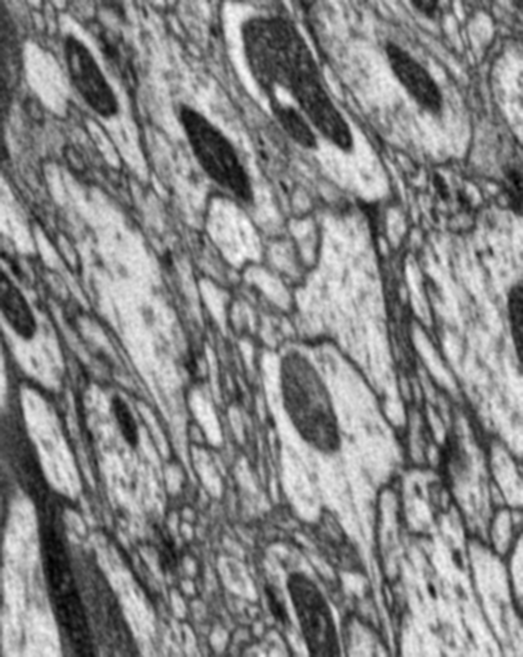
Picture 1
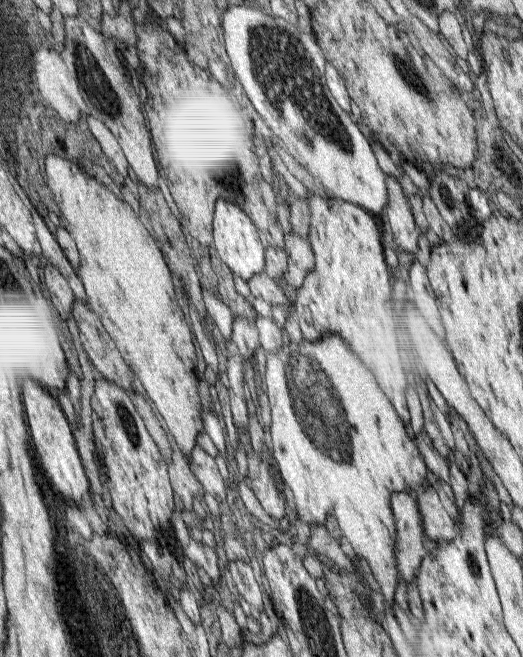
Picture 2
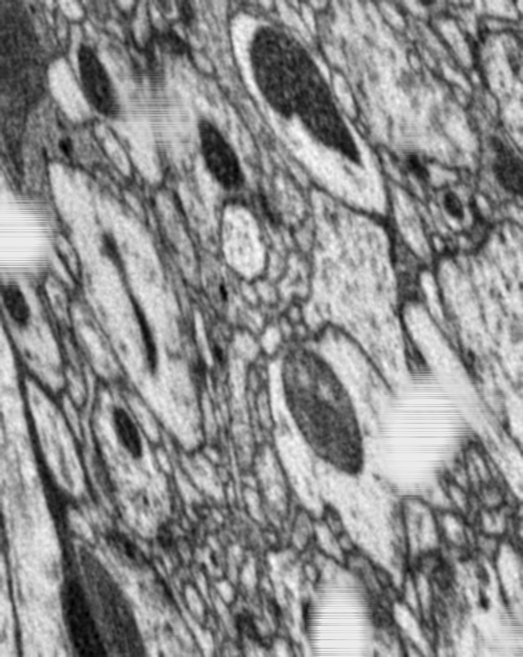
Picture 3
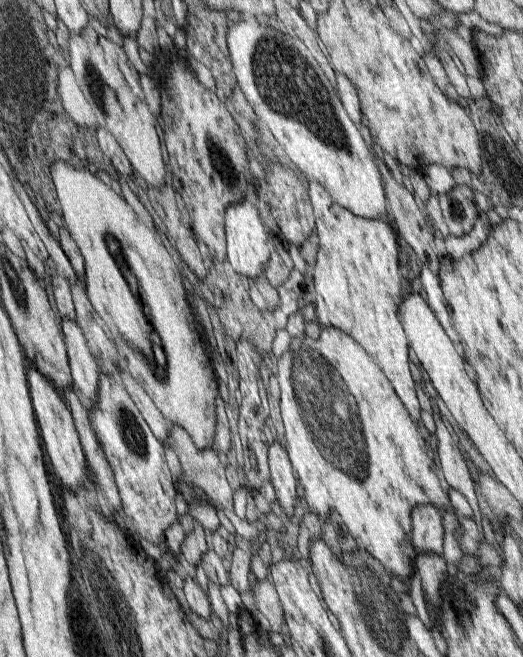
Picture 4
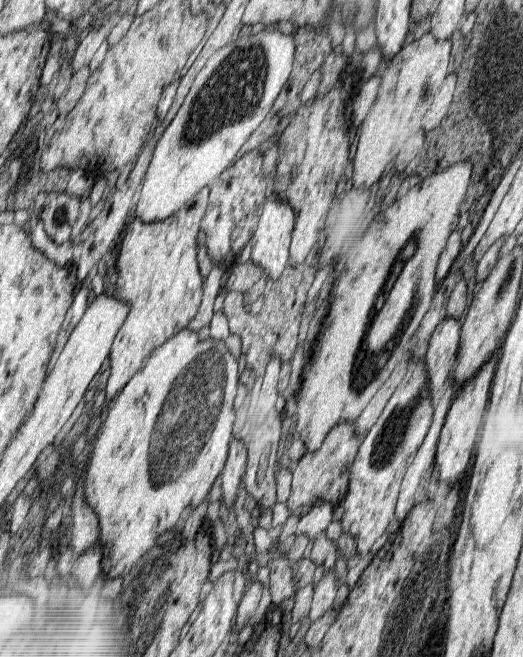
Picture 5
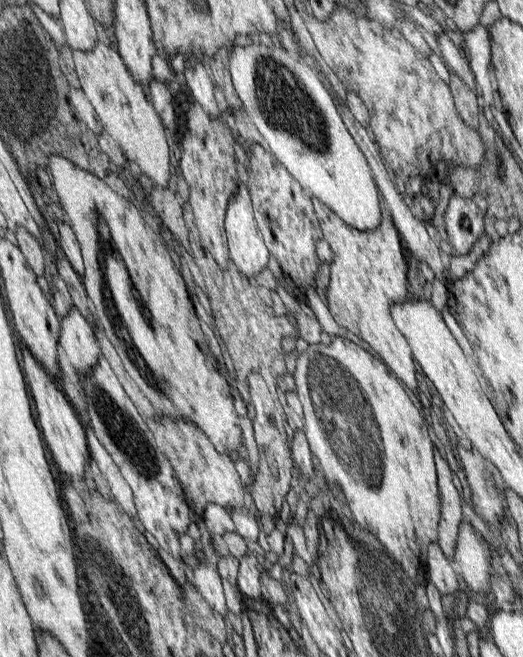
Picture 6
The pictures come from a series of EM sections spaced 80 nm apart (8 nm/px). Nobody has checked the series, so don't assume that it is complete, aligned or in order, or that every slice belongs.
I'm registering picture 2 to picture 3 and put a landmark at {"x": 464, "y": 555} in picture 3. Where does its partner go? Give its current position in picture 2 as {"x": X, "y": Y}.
{"x": 461, "y": 554}

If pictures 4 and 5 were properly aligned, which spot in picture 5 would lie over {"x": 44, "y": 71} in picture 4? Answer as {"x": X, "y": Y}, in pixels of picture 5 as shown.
{"x": 478, "y": 71}

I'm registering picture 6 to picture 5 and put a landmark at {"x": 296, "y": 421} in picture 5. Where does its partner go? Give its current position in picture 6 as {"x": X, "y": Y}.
{"x": 229, "y": 421}

